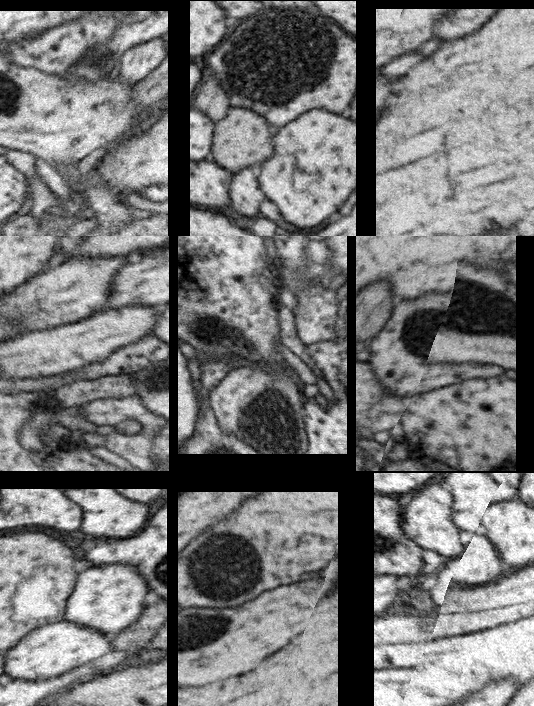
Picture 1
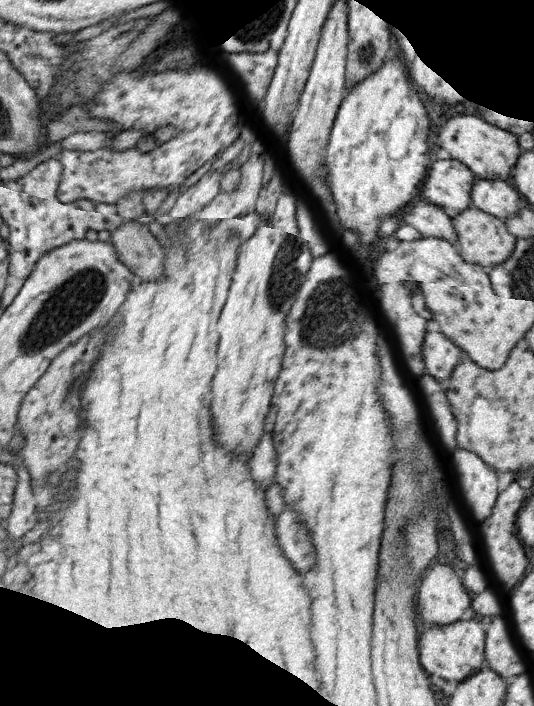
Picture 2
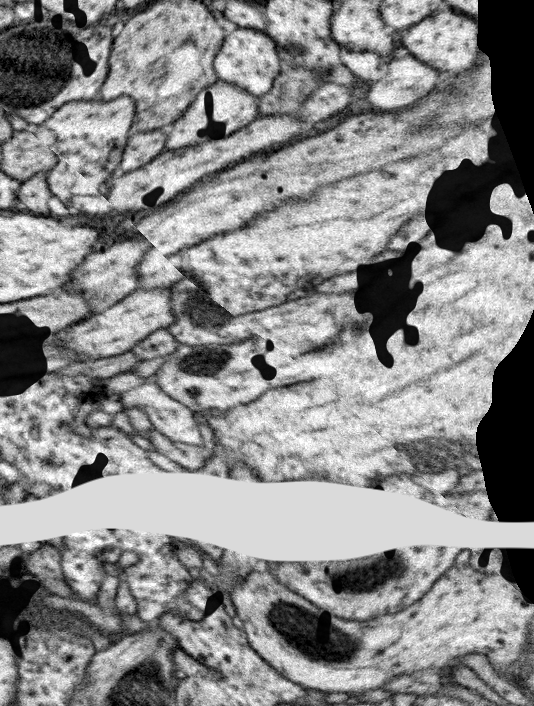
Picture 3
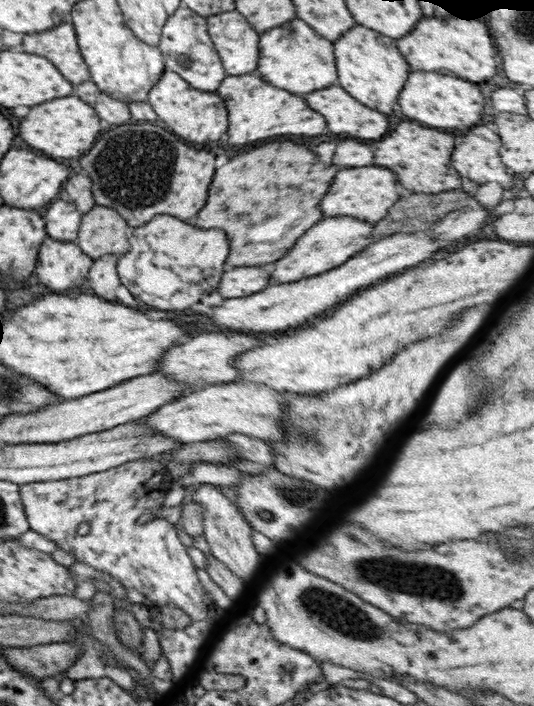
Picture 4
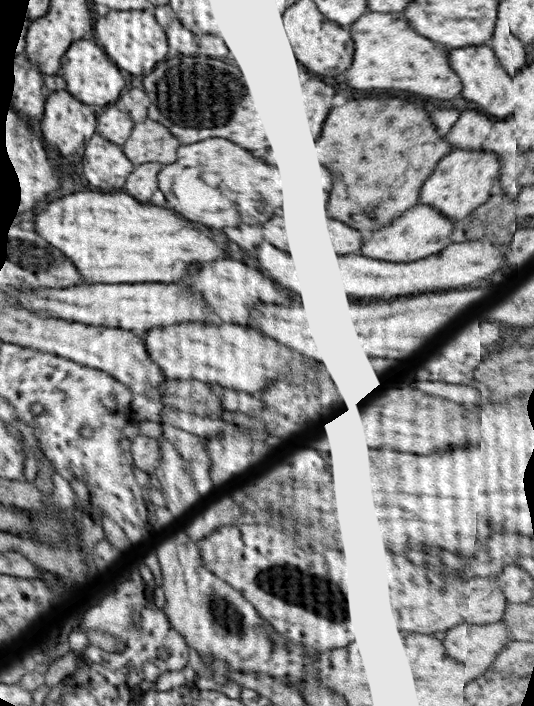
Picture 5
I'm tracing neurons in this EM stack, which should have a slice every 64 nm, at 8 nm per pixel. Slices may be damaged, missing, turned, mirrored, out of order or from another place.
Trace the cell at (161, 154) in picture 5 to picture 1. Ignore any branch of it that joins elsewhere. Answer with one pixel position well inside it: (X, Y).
(242, 140)

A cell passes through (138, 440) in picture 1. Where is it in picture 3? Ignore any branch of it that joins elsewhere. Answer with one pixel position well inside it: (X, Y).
(192, 457)

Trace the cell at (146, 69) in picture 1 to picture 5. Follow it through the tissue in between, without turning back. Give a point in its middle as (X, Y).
(481, 601)

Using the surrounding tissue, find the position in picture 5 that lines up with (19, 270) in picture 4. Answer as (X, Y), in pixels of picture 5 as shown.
(64, 159)

